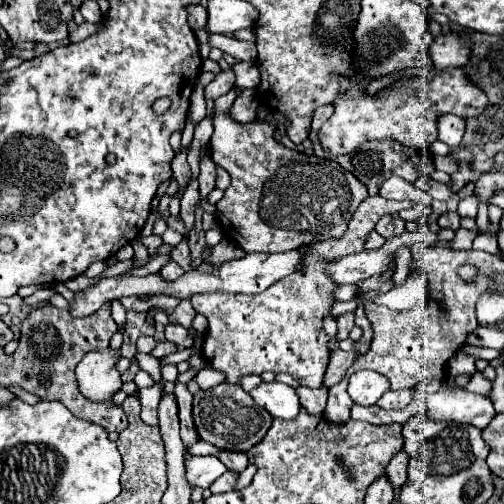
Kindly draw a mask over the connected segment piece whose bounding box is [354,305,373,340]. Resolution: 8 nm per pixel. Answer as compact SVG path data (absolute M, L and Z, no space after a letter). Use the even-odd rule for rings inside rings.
M363 305L358 306L357 309L354 311L354 314L355 314L355 324L361 327L361 329L363 330L362 337L364 335L369 336L367 337L367 339L372 340L373 331L370 322L368 321L368 319L366 319L364 313L364 306Z

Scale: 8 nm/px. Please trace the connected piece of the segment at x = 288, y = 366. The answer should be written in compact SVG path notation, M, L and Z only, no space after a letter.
M380 195L366 197L352 215L348 229L340 239L326 239L324 243L308 243L308 247L300 247L304 263L300 263L298 271L284 277L280 283L274 283L266 291L258 295L194 295L190 299L194 309L210 323L202 347L210 367L222 371L228 383L240 383L240 379L246 375L262 375L264 371L272 371L288 373L304 387L324 387L324 371L328 369L330 349L328 333L324 331L322 321L332 317L330 309L336 303L334 291L338 287L332 283L332 279L328 279L328 263L332 263L332 259L340 259L340 255L366 251L366 237L374 231L378 219L400 213L412 205L414 203L410 201L390 201Z

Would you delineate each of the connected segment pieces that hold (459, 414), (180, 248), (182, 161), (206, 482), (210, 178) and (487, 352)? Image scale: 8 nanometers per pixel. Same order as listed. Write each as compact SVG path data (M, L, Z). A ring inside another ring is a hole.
M446 389L436 393L424 393L424 409L430 419L468 423L484 429L496 415L492 401L484 395L470 393L466 389Z
M181 241L171 253L171 259L178 263L185 272L192 270L191 256L187 246L187 242Z
M180 147L180 151L174 155L172 171L174 171L174 177L180 181L180 189L186 189L190 181L190 167L186 163L186 147Z
M208 455L208 457L186 457L186 479L194 487L208 489L222 473L228 469L220 459Z
M210 151L202 157L200 161L200 177L198 177L198 183L200 183L200 195L206 199L206 195L214 189L214 181L216 181L216 163L214 159L210 157Z
M462 347L463 351L466 351L469 355L474 355L477 359L485 359L491 361L497 357L499 357L500 352L494 349L481 349L480 348L469 348L469 347Z

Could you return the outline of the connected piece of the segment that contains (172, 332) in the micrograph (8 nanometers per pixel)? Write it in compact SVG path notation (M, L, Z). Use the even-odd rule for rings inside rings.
M167 325L166 339L176 343L178 349L188 349L192 345L192 335L184 327L180 327L180 325Z

